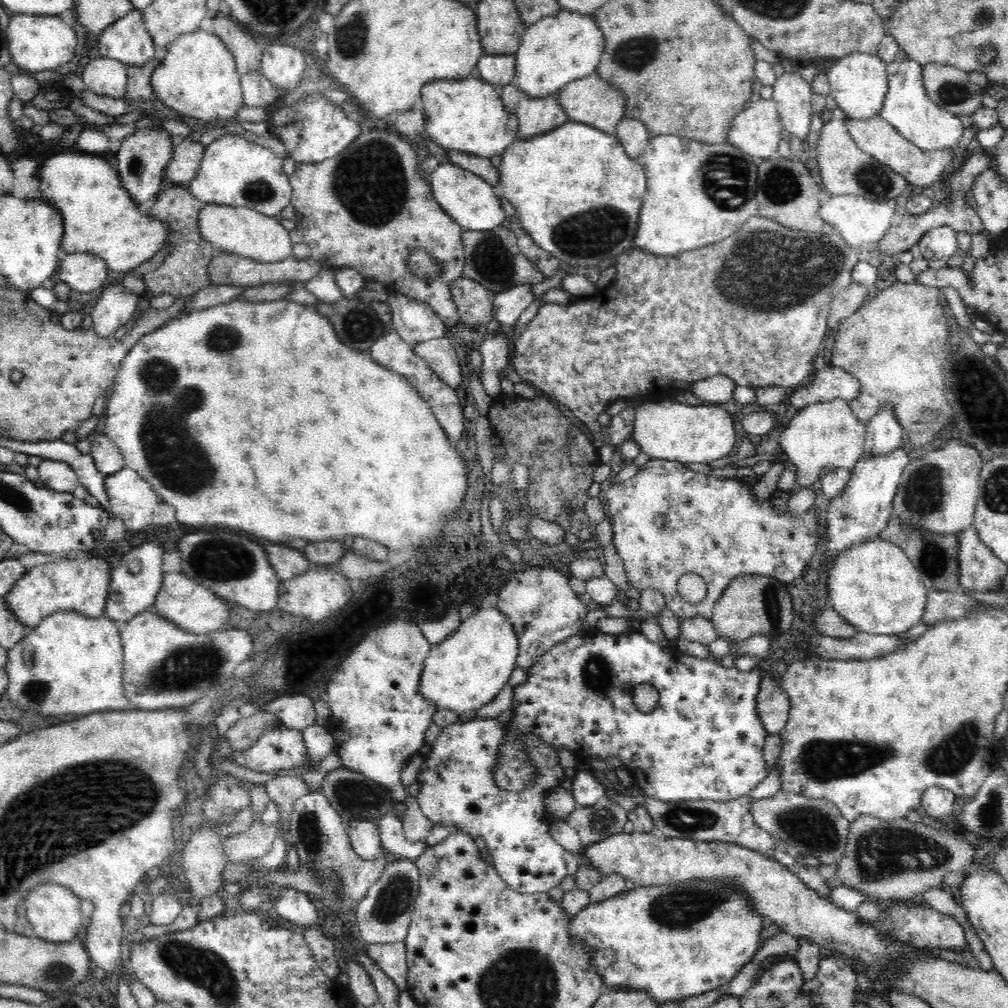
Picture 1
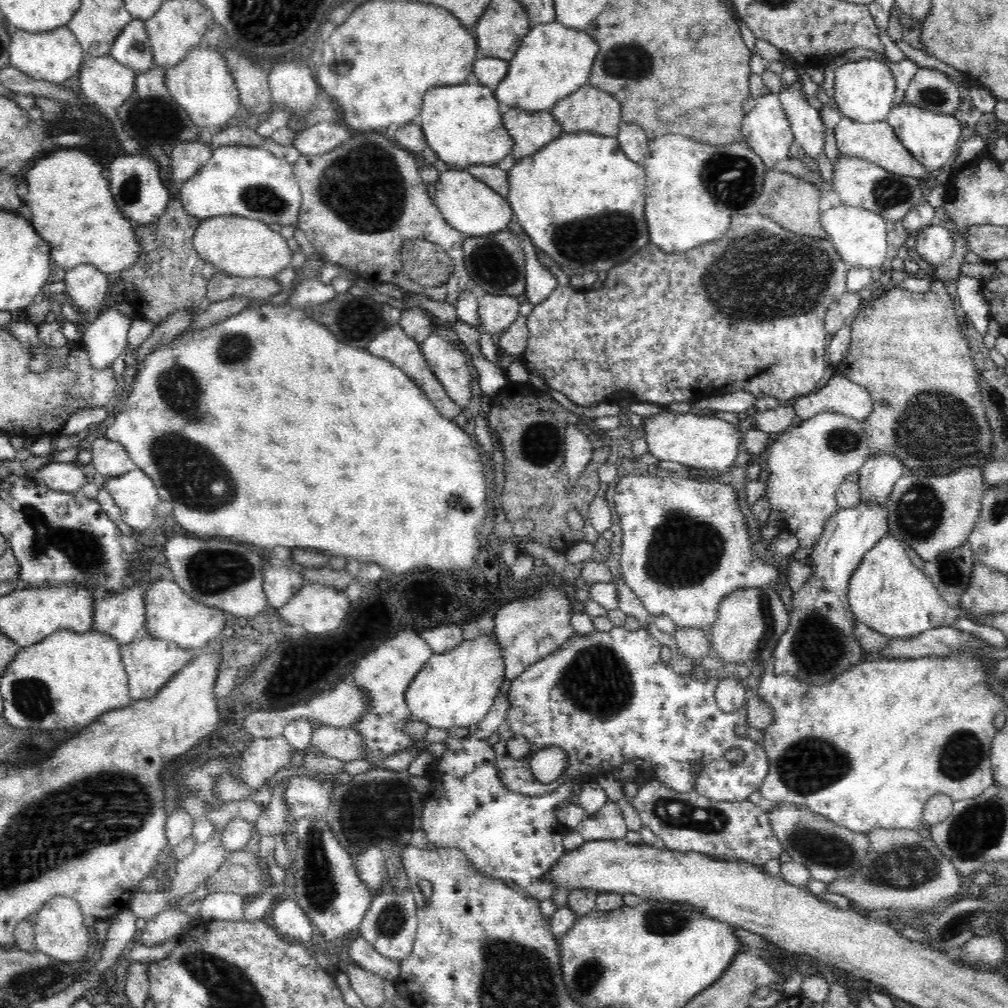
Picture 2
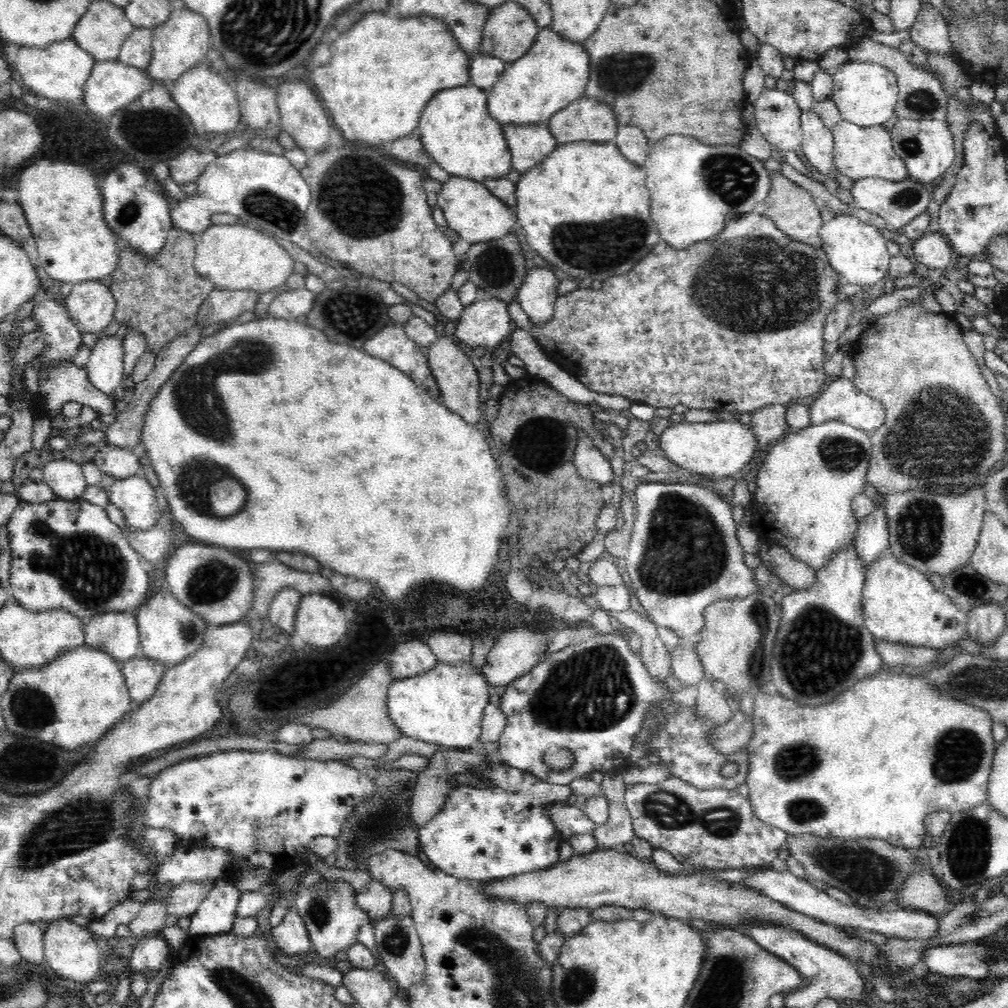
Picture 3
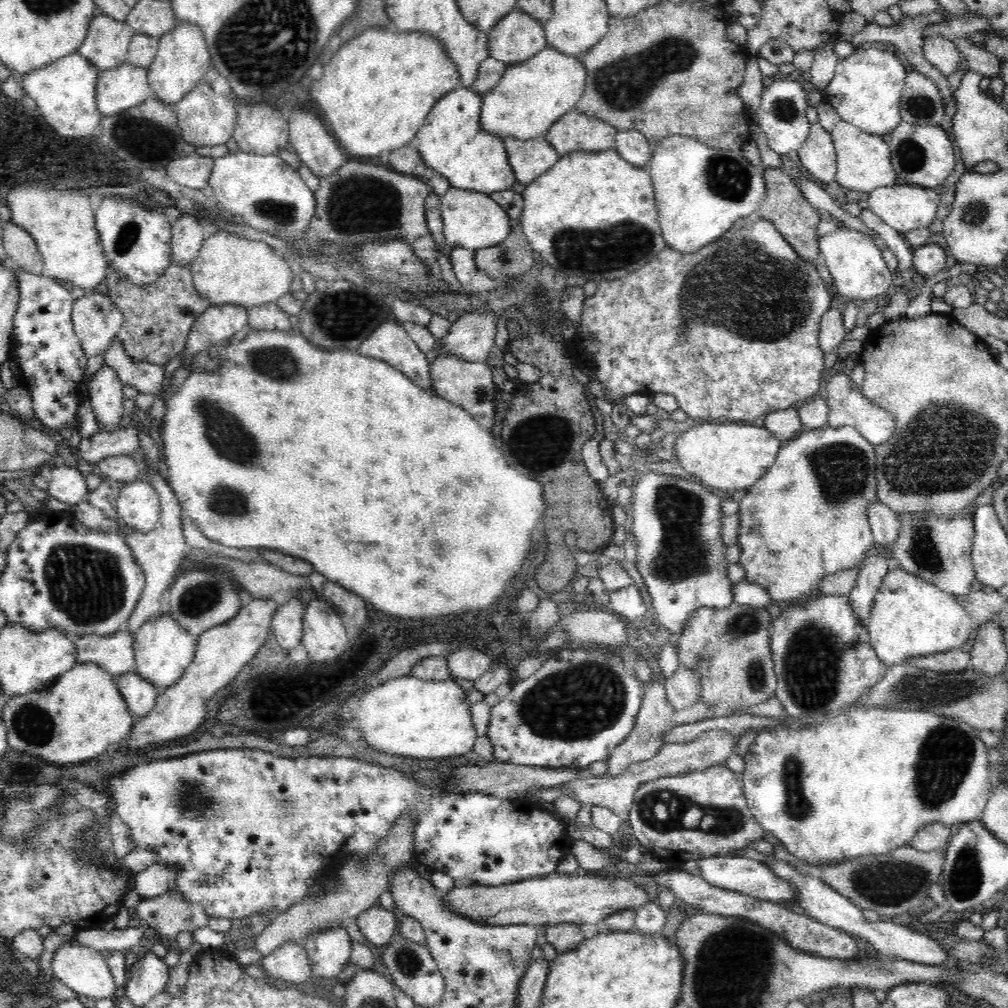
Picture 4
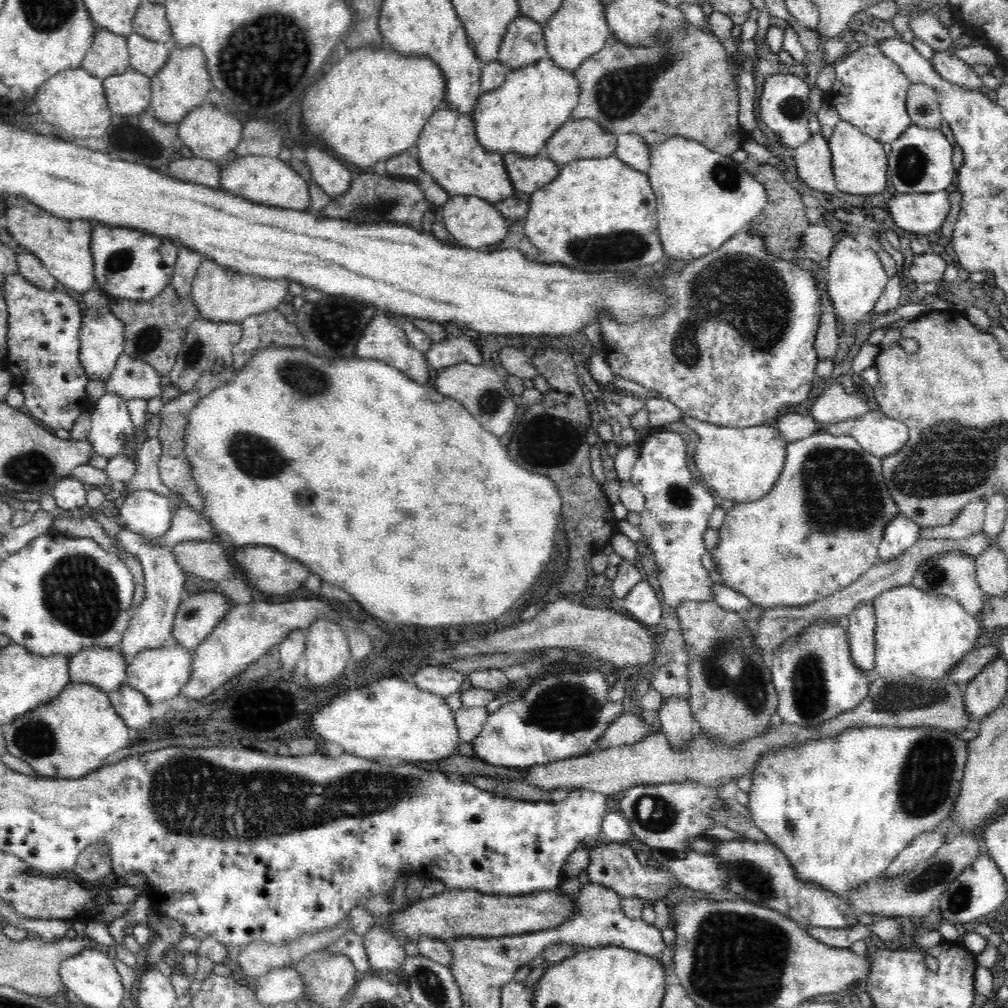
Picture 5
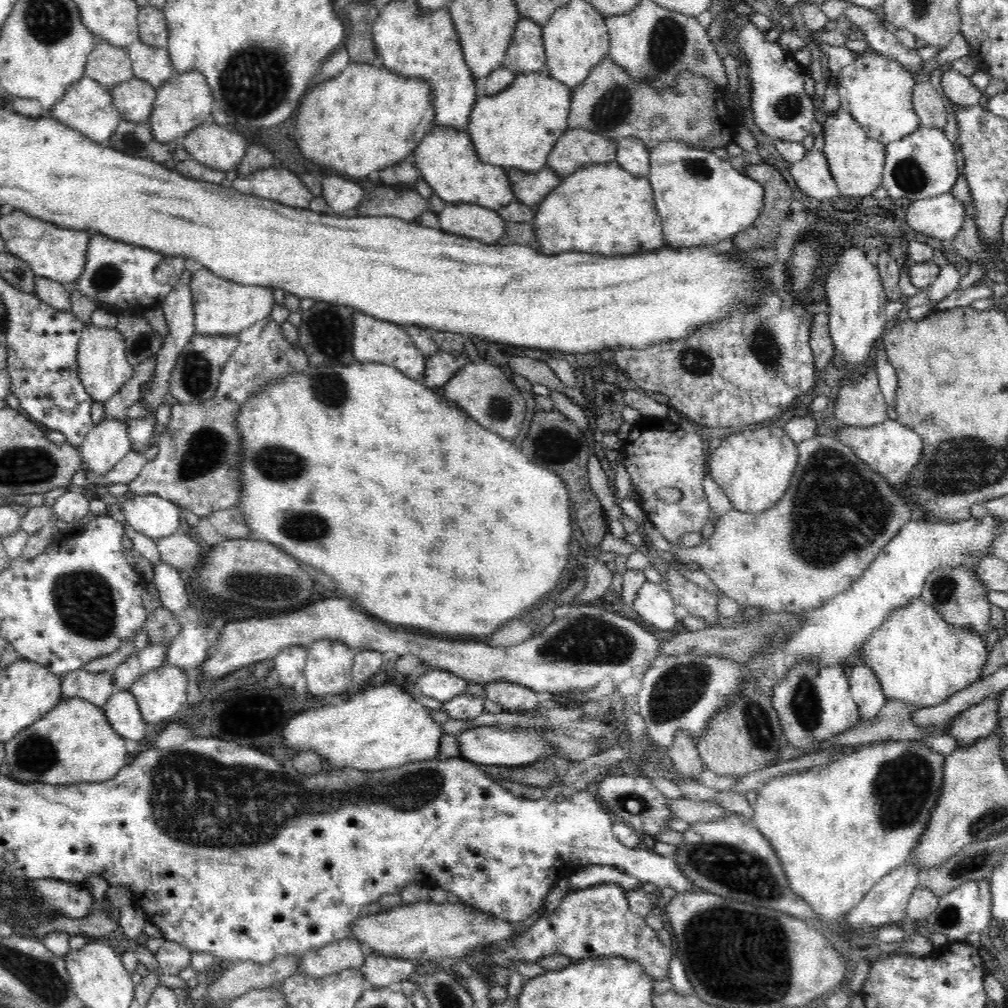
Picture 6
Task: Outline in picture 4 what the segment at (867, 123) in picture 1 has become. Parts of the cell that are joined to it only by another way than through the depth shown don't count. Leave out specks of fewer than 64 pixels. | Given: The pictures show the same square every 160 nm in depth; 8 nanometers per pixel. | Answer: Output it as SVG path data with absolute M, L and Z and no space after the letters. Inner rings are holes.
M841 120L831 133L837 155L835 181L841 187L860 191L874 192L881 187L894 187L899 184L891 161L889 144L877 135L860 131L860 128Z

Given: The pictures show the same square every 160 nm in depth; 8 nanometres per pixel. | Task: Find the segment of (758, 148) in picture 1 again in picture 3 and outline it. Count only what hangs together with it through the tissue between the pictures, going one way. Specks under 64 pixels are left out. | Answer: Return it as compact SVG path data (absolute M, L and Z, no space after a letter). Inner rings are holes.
M765 88L754 102L757 129L777 152L801 149L802 111L791 94L775 88Z

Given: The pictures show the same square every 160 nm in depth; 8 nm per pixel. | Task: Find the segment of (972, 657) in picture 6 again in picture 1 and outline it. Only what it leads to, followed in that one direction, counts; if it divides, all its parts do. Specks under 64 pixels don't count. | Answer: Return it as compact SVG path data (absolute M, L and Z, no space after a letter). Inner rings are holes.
M880 538L866 540L854 548L848 548L842 554L838 554L830 565L832 568L826 572L828 574L826 581L828 605L861 632L898 635L908 632L922 623L929 592L920 578L920 571L899 545Z

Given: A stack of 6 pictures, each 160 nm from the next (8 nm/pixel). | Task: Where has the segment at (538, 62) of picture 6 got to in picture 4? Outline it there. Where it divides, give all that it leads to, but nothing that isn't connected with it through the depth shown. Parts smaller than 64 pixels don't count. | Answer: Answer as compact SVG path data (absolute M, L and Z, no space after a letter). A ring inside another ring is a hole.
M518 9L508 12L487 35L489 56L508 65L524 62L547 46L544 25Z

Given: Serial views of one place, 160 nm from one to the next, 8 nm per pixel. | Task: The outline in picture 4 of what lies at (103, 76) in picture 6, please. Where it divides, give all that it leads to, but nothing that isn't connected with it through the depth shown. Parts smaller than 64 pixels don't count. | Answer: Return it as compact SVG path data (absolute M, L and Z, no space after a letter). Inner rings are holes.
M97 13L88 24L88 34L79 53L100 72L126 63L129 44L135 32L125 22Z

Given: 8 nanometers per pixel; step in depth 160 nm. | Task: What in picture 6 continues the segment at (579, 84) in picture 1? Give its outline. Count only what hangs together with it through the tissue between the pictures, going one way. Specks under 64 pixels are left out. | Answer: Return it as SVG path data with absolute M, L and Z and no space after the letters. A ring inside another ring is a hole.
M576 128L560 136L547 158L547 166L563 178L579 172L590 164L607 164L617 158L617 141L606 139L596 132Z

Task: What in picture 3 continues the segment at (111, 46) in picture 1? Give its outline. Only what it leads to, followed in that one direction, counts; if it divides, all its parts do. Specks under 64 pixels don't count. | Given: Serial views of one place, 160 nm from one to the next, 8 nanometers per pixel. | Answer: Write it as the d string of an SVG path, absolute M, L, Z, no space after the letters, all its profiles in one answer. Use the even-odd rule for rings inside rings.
M134 28L122 44L119 61L146 71L153 55L152 36L150 28Z

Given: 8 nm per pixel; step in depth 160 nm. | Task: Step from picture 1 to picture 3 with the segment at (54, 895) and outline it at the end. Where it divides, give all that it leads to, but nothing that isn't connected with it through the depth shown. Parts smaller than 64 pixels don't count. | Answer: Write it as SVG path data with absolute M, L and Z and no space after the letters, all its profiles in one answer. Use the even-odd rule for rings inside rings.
M66 918L50 922L44 931L44 958L48 966L56 972L58 977L68 978L74 982L95 982L100 974L100 966L103 963L104 953L101 950L102 942L94 937L88 929L84 929Z

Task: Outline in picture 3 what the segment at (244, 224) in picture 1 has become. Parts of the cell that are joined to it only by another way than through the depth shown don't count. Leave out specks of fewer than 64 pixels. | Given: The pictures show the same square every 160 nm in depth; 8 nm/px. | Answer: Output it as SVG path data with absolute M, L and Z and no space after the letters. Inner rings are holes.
M212 224L198 236L196 272L211 280L218 290L253 290L260 295L287 284L294 274L290 254L266 232L236 224Z

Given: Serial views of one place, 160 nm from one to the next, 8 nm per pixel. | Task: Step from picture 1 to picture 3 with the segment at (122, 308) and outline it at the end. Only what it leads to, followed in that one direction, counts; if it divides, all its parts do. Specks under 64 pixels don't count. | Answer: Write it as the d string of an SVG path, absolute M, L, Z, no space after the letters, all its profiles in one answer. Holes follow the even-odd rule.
M116 335L103 336L91 350L87 375L90 382L103 394L114 394L117 386L126 385L123 379L124 349L123 341Z

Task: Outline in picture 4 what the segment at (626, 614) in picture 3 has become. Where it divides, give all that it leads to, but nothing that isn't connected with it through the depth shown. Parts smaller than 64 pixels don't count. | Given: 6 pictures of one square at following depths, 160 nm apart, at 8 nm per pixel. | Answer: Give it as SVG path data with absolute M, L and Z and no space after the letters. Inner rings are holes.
M664 673L658 678L651 678L651 681L645 685L646 693L643 695L643 701L637 718L635 720L635 727L633 732L618 745L608 758L607 773L608 775L620 776L632 764L642 762L654 758L658 754L662 745L664 745L664 734L674 727L672 722L672 715L674 709L670 706L665 695L665 680Z

